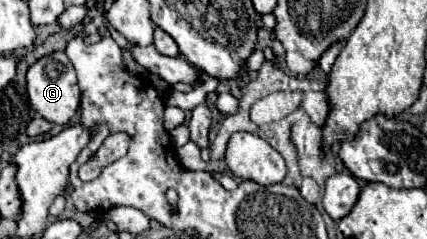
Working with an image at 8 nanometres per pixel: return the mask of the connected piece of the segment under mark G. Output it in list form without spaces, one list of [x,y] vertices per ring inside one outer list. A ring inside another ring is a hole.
[[[53,52],[37,60],[33,66],[27,70],[27,94],[29,94],[29,104],[35,112],[39,112],[45,120],[53,124],[67,124],[71,116],[79,108],[79,88],[77,88],[77,74],[67,58],[65,52]]]

